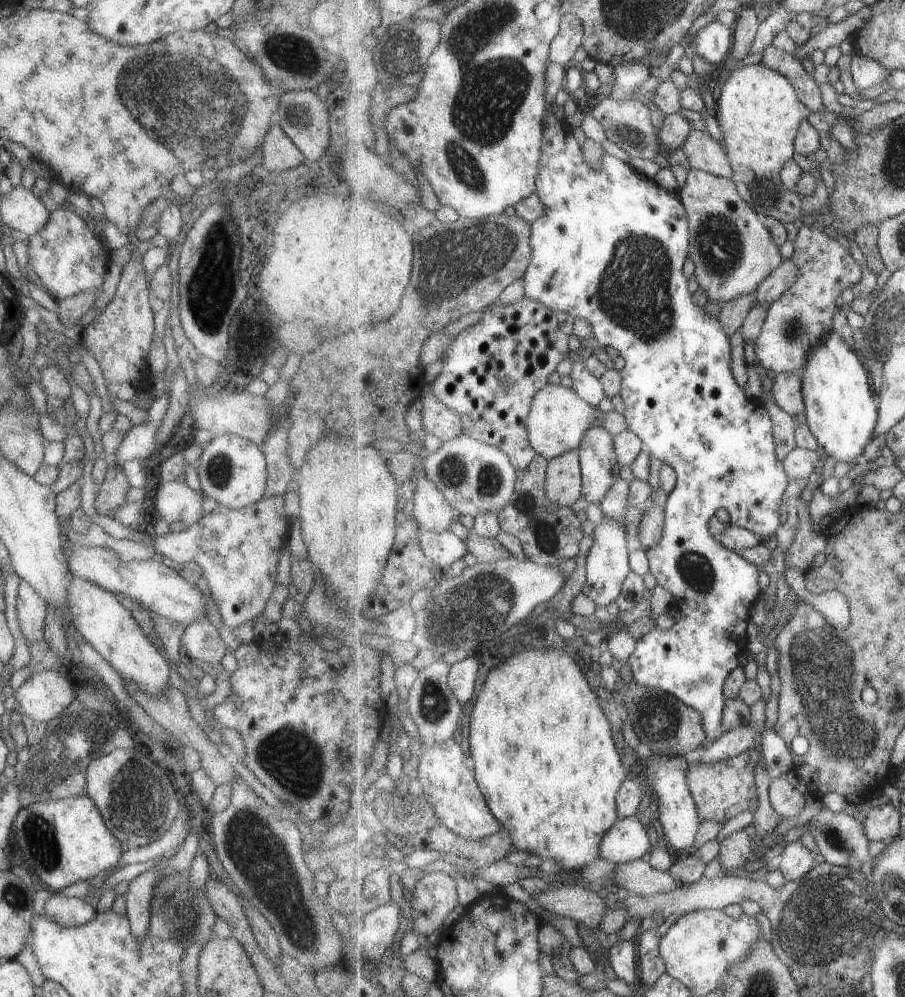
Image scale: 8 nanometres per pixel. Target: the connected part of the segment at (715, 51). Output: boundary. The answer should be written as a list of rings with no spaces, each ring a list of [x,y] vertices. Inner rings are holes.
[[[712,21],[702,28],[693,44],[696,55],[719,66],[733,52],[735,31],[722,21]]]

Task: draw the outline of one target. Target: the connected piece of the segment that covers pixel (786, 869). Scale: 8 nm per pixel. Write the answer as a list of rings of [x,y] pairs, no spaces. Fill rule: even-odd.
[[[794,841],[784,849],[780,869],[787,881],[800,880],[819,865],[816,863],[817,852],[812,852],[802,842]]]

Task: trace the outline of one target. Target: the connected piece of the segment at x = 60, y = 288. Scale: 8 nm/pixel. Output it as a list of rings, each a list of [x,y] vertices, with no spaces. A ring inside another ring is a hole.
[[[68,209],[50,211],[46,224],[28,238],[28,264],[54,300],[59,301],[82,292],[99,292],[110,267],[110,248],[103,237],[97,238],[81,214]]]

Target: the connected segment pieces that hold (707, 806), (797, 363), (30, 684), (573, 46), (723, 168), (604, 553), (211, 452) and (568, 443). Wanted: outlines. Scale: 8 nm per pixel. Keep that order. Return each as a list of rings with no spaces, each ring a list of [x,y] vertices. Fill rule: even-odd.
[[[754,749],[730,760],[722,760],[716,764],[698,762],[690,768],[688,780],[704,823],[713,820],[724,823],[746,810],[758,810],[758,780],[756,763],[752,760],[753,753]]]
[[[803,225],[795,240],[795,253],[791,258],[800,268],[796,284],[770,308],[770,314],[756,348],[761,364],[774,373],[801,371],[810,362],[810,354],[830,337],[838,310],[838,298],[858,282],[864,270],[829,230],[820,231]]]
[[[62,671],[34,672],[15,691],[17,706],[27,717],[48,723],[70,706],[75,688]]]
[[[576,13],[564,14],[561,32],[554,39],[551,62],[569,67],[585,41],[585,23]]]
[[[693,129],[683,150],[692,167],[719,177],[733,178],[734,167],[729,154],[726,154],[726,149],[707,131]]]
[[[604,517],[602,524],[598,524],[594,531],[594,546],[588,559],[587,583],[584,586],[584,594],[591,596],[599,605],[608,606],[617,602],[622,594],[626,578],[632,574],[631,551],[628,548],[628,533],[626,526],[618,522],[618,518]]]
[[[235,434],[214,436],[202,445],[202,453],[196,463],[201,488],[206,497],[216,500],[219,505],[241,509],[258,502],[266,492],[266,459],[262,448],[254,442]]]
[[[550,383],[546,388],[542,388],[538,392],[538,396],[534,398],[533,412],[529,418],[530,438],[534,448],[546,458],[554,459],[562,454],[568,454],[576,448],[581,448],[586,434],[589,434],[594,426],[602,426],[614,434],[622,434],[622,432],[630,430],[624,413],[604,412],[600,407],[586,402],[586,399],[583,399],[572,387]]]

